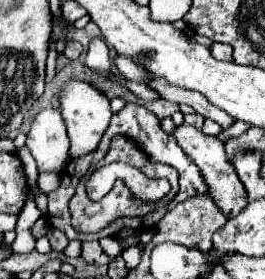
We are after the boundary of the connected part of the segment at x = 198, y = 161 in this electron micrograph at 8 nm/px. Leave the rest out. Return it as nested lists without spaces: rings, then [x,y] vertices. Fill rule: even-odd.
[[[179,125],[173,129],[171,133],[175,137],[175,141],[179,143],[179,147],[187,153],[187,157],[201,169],[201,173],[205,175],[205,183],[209,183],[209,191],[213,191],[213,201],[217,203],[217,207],[221,207],[221,211],[225,211],[225,215],[231,219],[233,215],[241,213],[247,205],[247,195],[245,189],[241,187],[241,181],[237,179],[235,167],[225,159],[225,151],[221,151],[221,143],[217,137],[205,135],[203,131],[197,131],[191,125]]]

